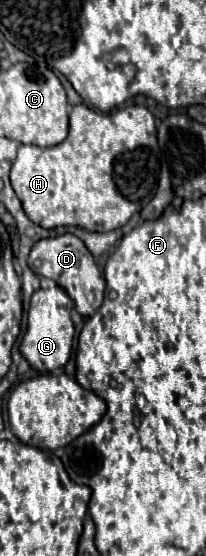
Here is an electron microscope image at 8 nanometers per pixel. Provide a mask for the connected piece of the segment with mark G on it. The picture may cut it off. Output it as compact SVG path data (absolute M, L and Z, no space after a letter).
M62 287L52 289L38 289L32 295L30 311L28 311L28 331L20 343L20 351L26 357L26 361L32 365L32 369L46 373L58 367L64 367L72 353L72 341L74 341L74 323L70 319L70 311L74 309L74 301L68 297L68 293Z

